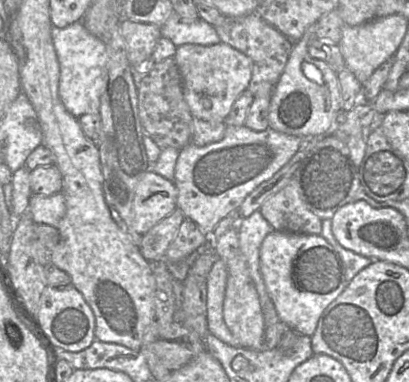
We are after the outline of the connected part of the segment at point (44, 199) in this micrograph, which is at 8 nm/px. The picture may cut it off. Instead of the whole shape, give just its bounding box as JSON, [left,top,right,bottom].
[27,192,66,226]

